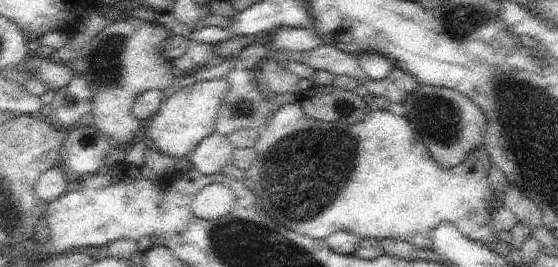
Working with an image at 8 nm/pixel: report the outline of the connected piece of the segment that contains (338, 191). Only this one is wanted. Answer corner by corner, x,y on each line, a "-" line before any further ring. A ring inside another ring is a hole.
299,94
295,95
295,102
285,103
274,113
269,126
266,126
264,129
260,129
260,136
255,143
253,148
255,149
255,158
253,164
249,167
245,174
245,180
251,180
249,190
255,194
255,206
257,210
263,210
269,218
275,218
275,222
279,222
279,225
283,224
285,228
289,230
298,232
303,236
310,236
314,239
323,239
329,238
334,232
337,231
347,231
360,236
361,238
375,238
377,240
392,238
399,239
405,242
410,242
415,246
418,246
422,249
431,249
433,244
433,232
441,222
451,222
454,224
463,236
475,240
475,242
480,242
483,246
493,249
493,246
497,244
497,231
491,226
491,214
495,210
493,207
494,195
493,188
491,187
491,182
489,181
489,170
493,166
493,162
484,150
483,146
479,147
477,150
474,150
469,156
455,168
445,168
441,166
439,162
435,162
429,154
429,150
425,148
425,144
421,142
417,130
411,126
408,118
402,115
396,115
391,113
388,110
383,110
379,108
373,108
366,115
365,118
361,119
361,122
357,124
347,124
345,120
327,123
323,120
317,120
307,116
303,106
301,106
302,96

